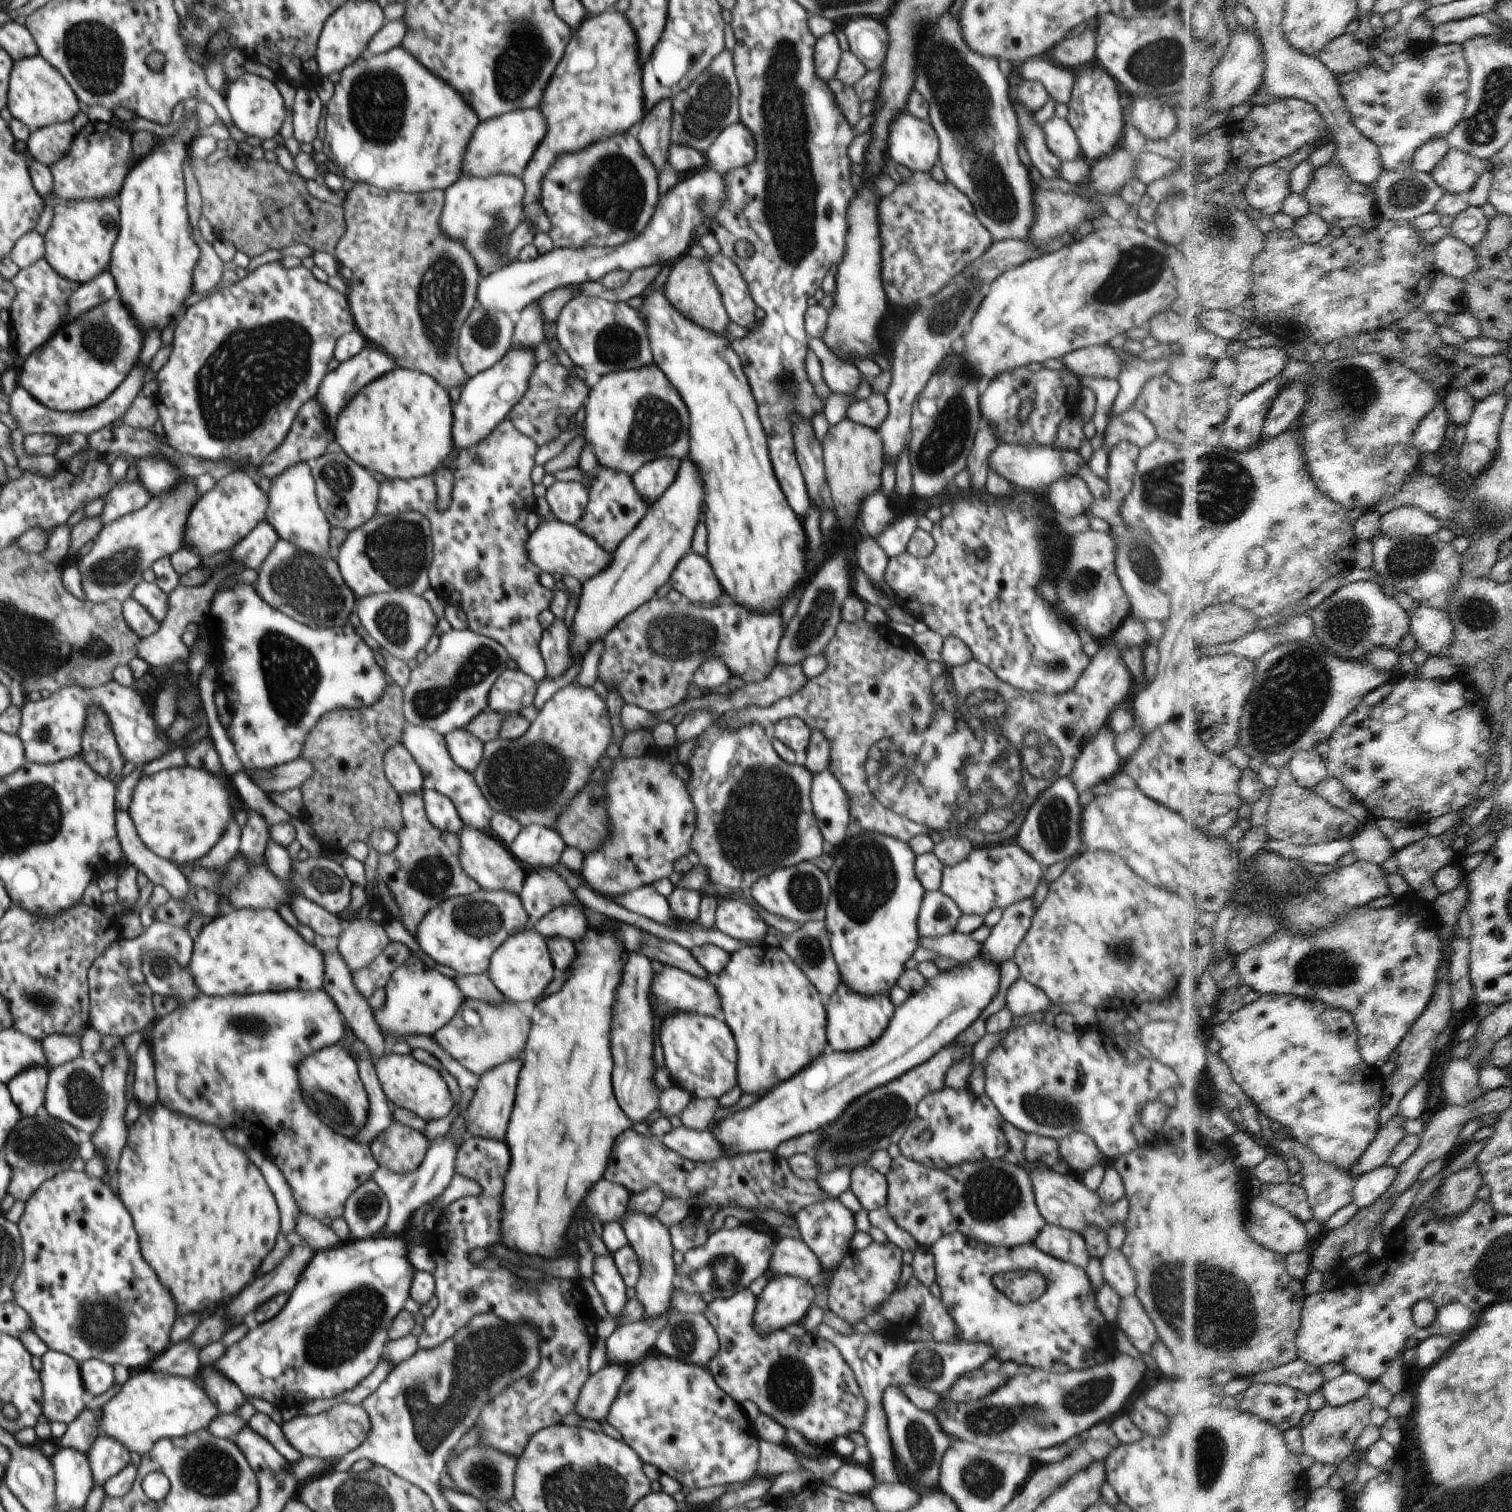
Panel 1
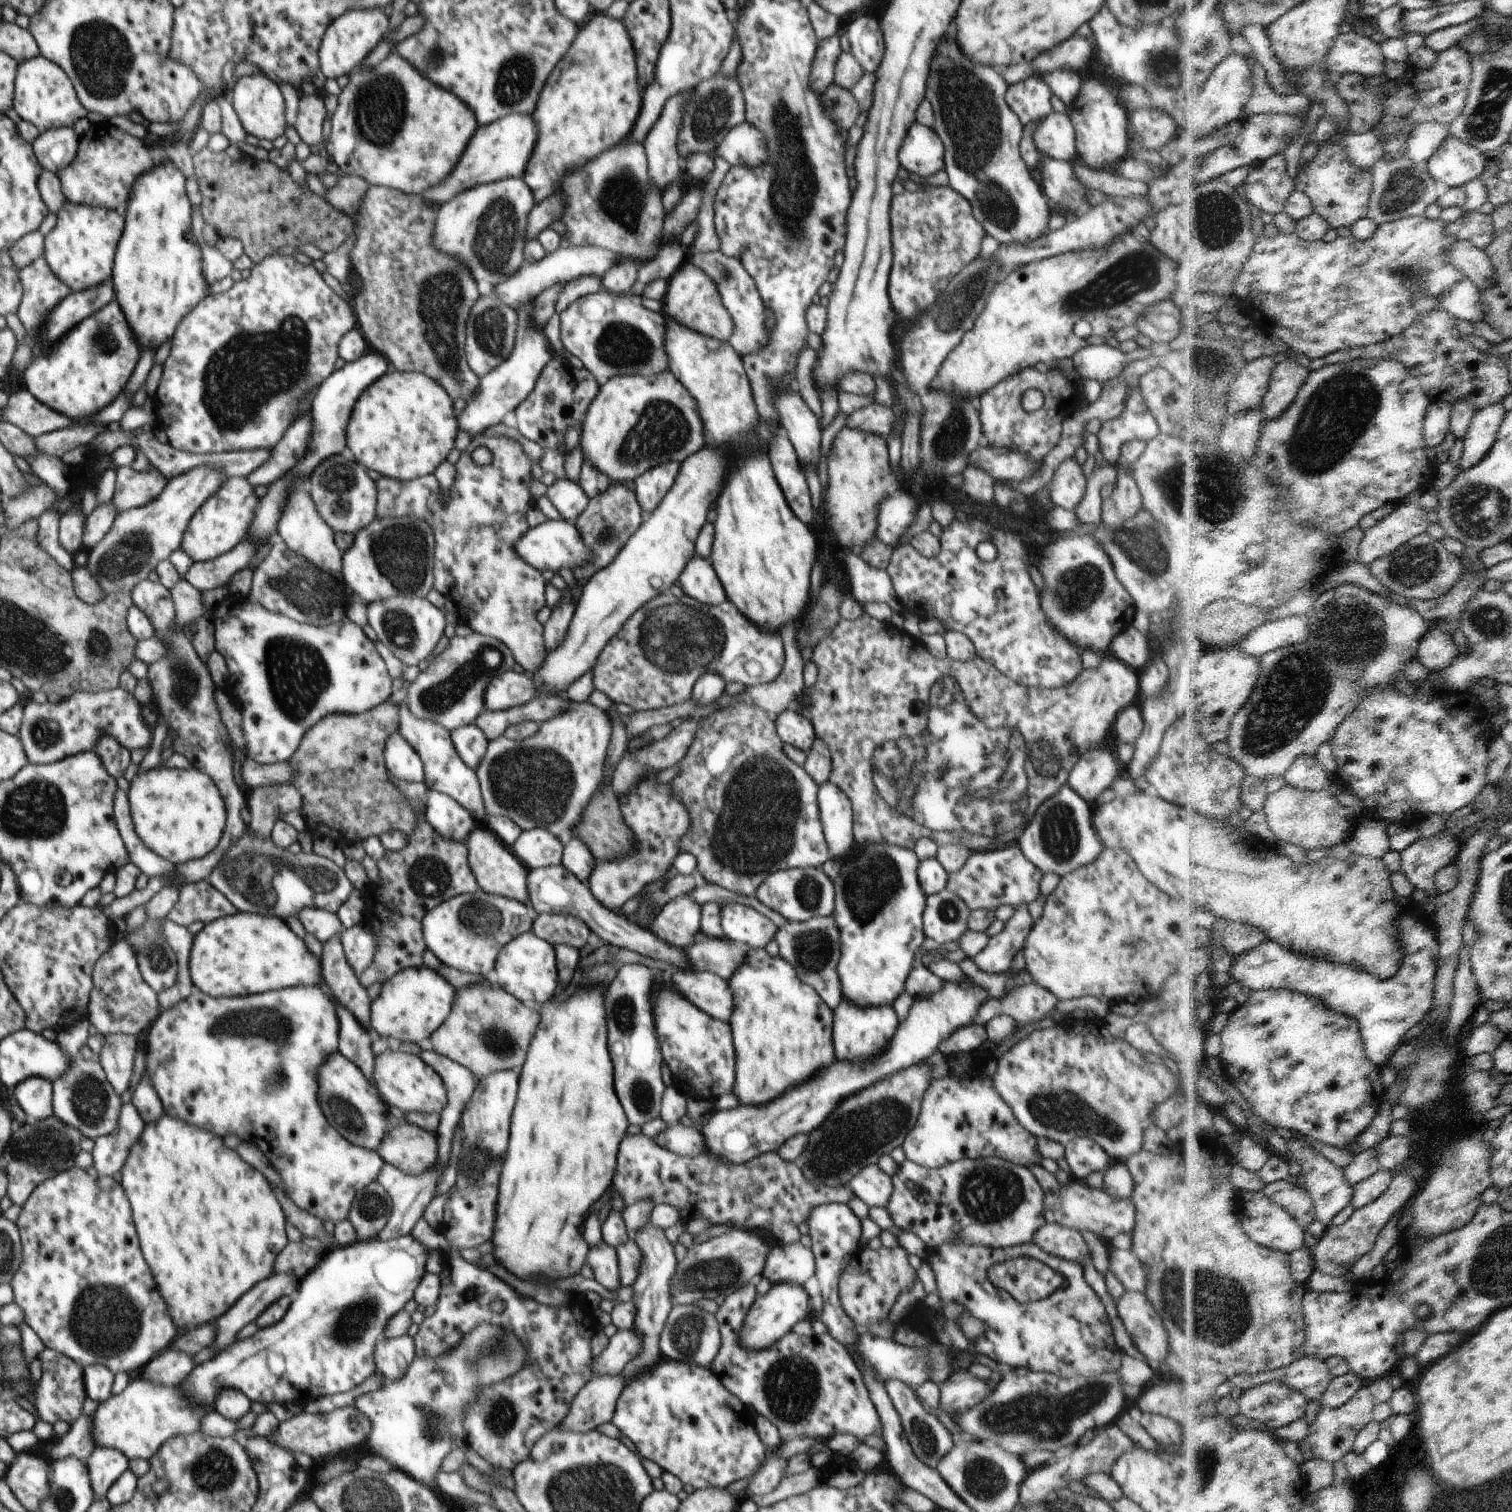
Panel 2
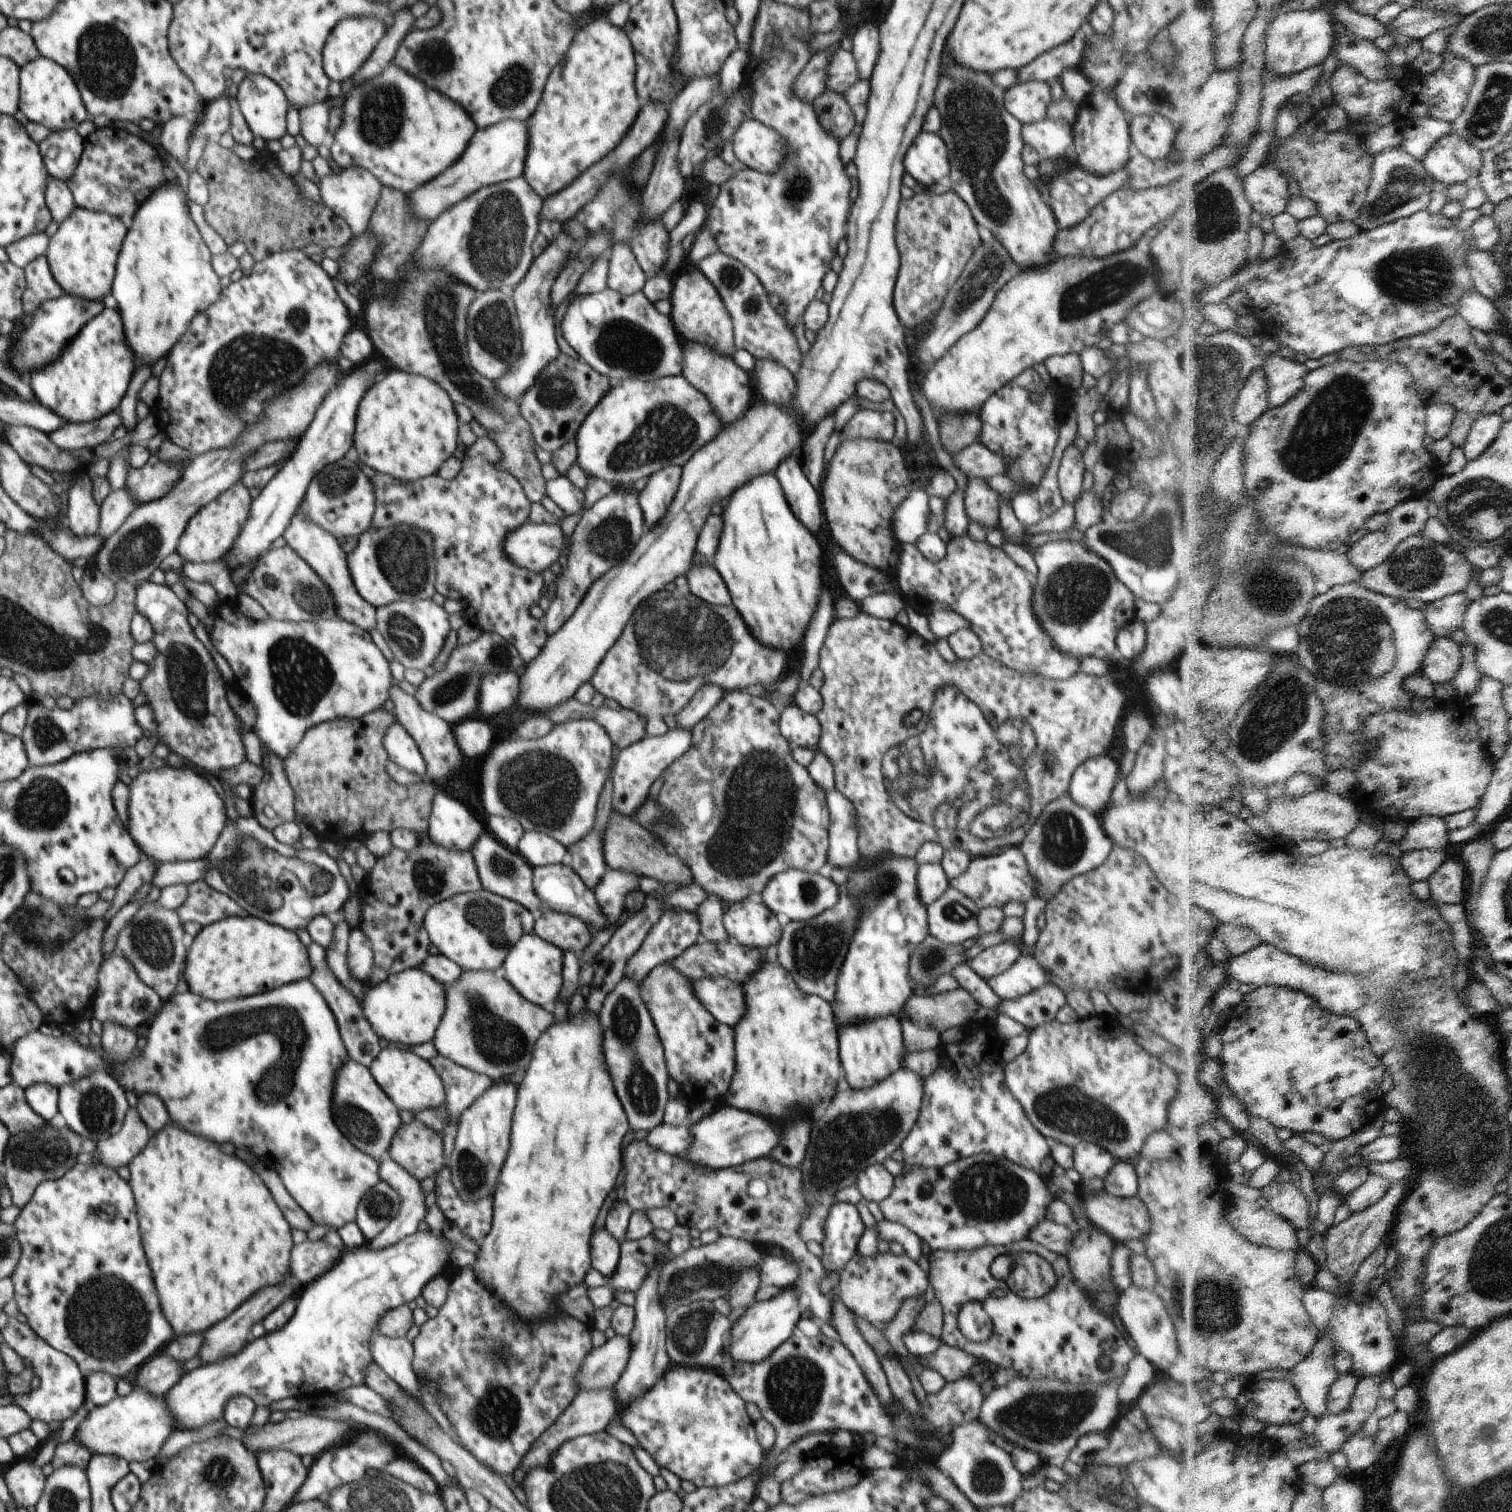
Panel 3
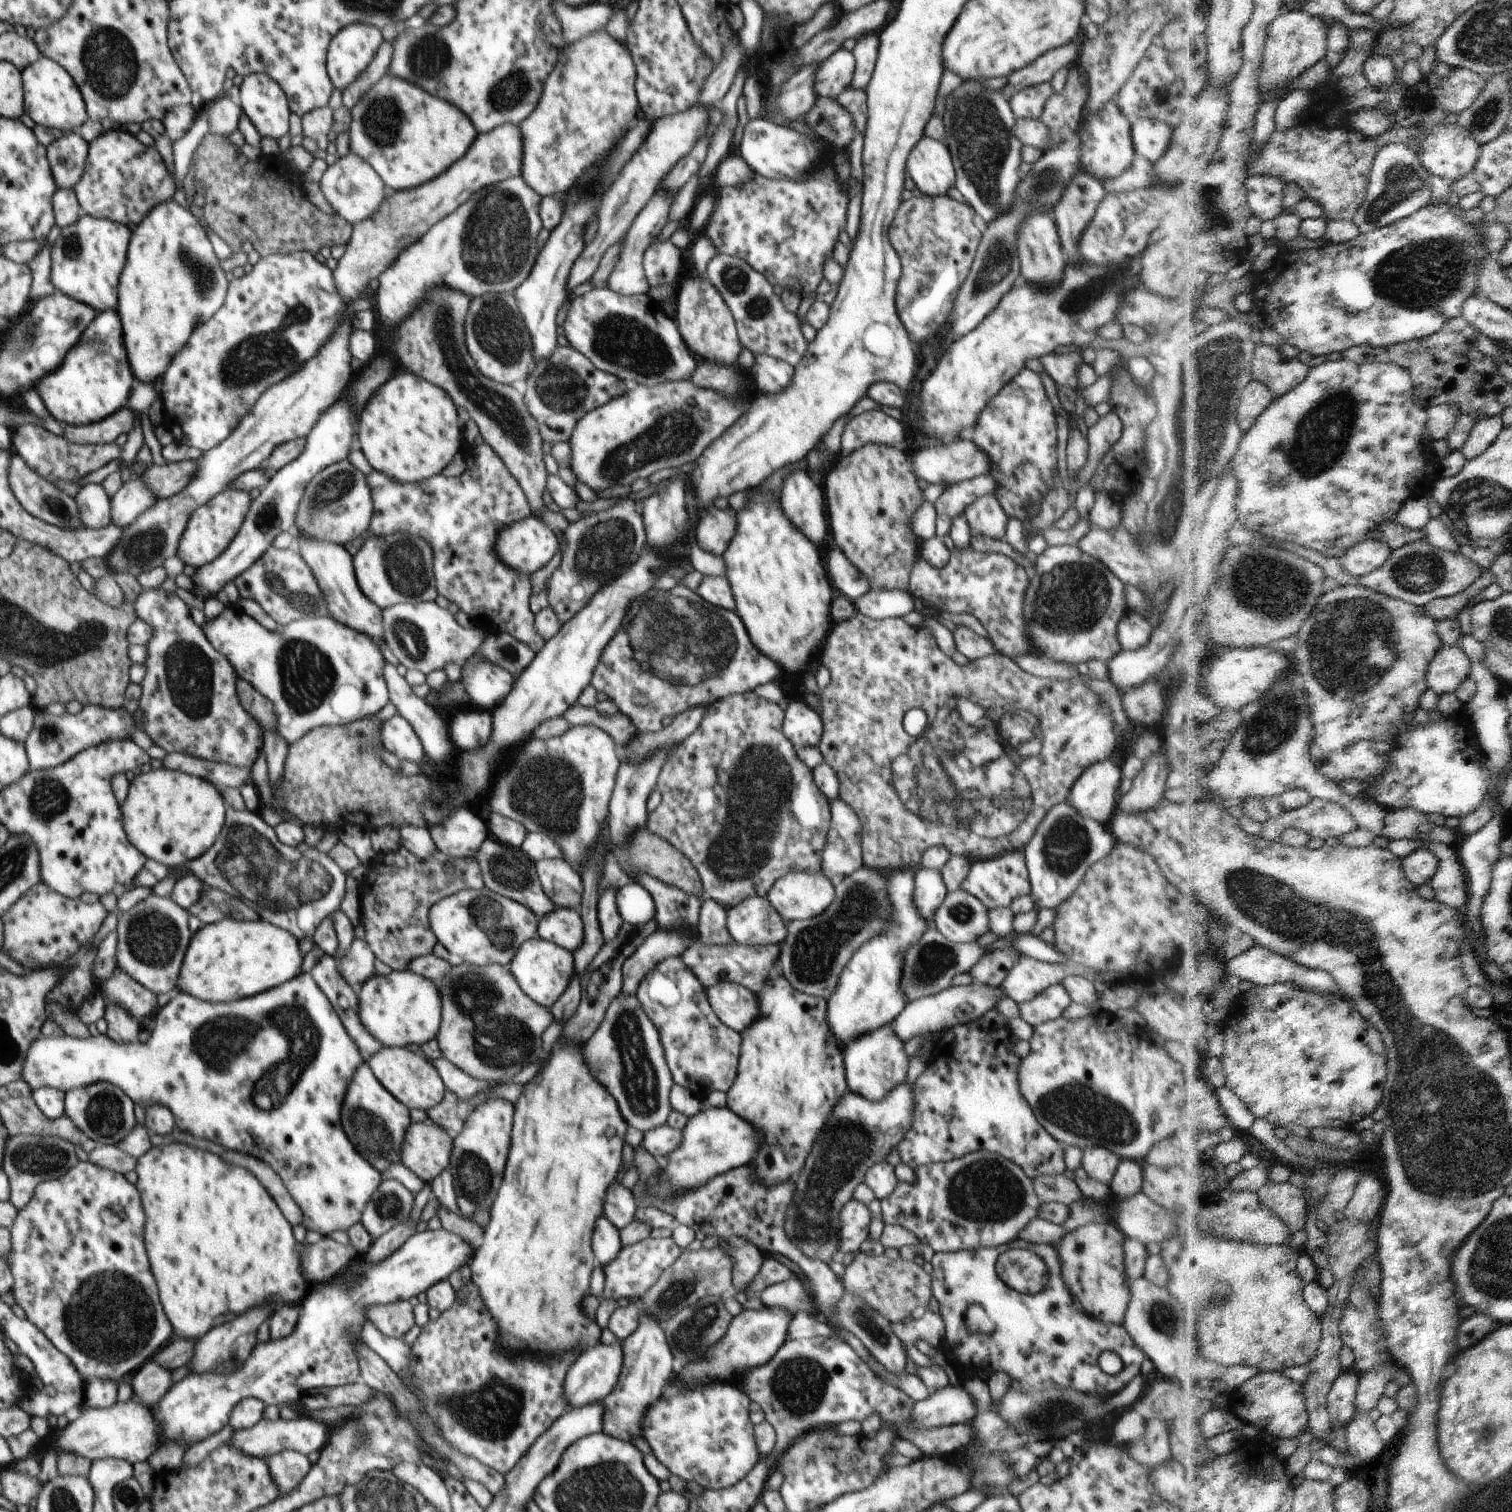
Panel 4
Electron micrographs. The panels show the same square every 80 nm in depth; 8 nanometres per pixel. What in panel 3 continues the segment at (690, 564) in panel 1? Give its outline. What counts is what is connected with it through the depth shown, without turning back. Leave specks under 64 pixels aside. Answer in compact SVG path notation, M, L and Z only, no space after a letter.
M694 566L690 574L686 574L688 592L700 598L708 605L733 606L731 596L726 590L724 580L714 568Z

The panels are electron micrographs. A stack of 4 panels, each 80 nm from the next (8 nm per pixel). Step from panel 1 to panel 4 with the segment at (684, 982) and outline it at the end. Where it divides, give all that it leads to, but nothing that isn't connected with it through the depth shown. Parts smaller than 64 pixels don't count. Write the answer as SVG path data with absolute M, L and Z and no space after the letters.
M722 980L705 989L710 1008L728 1028L741 1034L758 1018L758 1000L751 989L730 980Z

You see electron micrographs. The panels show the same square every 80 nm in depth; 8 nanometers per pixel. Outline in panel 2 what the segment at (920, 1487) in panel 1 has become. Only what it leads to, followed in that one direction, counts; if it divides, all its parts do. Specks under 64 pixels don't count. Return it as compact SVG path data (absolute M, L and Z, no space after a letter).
M886 1380L885 1388L888 1396L890 1396L890 1400L892 1400L892 1404L894 1404L894 1410L898 1412L898 1418L900 1418L898 1426L901 1428L901 1432L906 1434L904 1438L908 1438L908 1444L914 1450L916 1458L920 1462L924 1462L926 1466L936 1470L938 1462L952 1449L955 1441L953 1430L944 1426L934 1414L928 1414L924 1410L924 1406L916 1398L914 1391L904 1382L900 1380Z

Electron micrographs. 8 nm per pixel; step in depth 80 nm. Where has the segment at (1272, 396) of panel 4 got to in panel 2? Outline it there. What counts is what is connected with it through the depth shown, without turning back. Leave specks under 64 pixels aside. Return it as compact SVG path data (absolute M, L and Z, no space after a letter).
M1278 353L1275 357L1262 357L1250 360L1235 383L1235 390L1229 399L1228 415L1250 412L1252 408L1260 408L1271 388L1276 366L1286 362L1286 353Z

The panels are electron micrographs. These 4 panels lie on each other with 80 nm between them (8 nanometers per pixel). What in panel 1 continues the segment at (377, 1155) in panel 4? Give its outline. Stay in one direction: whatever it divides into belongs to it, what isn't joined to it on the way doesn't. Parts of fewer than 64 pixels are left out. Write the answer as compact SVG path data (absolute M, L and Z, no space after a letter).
M342 1043L316 1050L312 1056L306 1056L296 1066L296 1076L300 1078L304 1104L328 1126L345 1138L352 1138L354 1132L364 1128L368 1120L368 1094L359 1076L357 1062L346 1052Z

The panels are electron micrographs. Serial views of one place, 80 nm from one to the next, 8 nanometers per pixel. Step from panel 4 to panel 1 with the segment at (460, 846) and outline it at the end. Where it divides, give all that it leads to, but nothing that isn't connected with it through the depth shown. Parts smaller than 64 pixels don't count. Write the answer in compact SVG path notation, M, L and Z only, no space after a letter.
M422 789L422 800L426 816L432 826L454 835L458 835L464 828L464 822L460 820L456 806L450 802L450 798L436 790Z

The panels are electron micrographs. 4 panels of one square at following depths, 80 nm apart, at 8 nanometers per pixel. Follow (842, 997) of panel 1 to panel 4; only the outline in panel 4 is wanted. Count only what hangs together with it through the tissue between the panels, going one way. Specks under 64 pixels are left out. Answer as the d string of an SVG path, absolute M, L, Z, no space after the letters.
M884 1024L880 1030L872 1030L852 1042L846 1042L841 1051L848 1088L868 1100L884 1100L894 1086L902 1084L907 1078L909 1057L904 1052L904 1047L900 1036L894 1034L892 1024Z

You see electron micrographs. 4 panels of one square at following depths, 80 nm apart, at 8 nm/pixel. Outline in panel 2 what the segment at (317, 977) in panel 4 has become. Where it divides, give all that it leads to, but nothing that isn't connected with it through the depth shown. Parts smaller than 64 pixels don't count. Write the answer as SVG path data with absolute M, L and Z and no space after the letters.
M325 986L326 994L332 998L332 1002L336 1004L336 1013L338 1014L339 1019L339 1042L338 1042L338 1050L339 1052L346 1058L349 1059L352 1063L355 1063L358 1068L360 1068L360 1072L368 1078L368 1082L372 1082L374 1086L376 1086L376 1082L374 1082L374 1064L375 1064L375 1055L372 1052L372 1043L374 1042L374 1037L371 1034L368 1034L368 1030L356 1020L356 1016L346 1008L346 1006L342 1006L340 1002L336 1002L336 998L334 998L334 994L332 994L332 990Z

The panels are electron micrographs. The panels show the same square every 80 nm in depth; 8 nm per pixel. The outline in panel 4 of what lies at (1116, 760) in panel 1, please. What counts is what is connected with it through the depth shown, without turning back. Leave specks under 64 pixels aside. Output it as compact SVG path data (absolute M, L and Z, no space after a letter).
M1110 760L1088 766L1069 793L1068 803L1082 816L1092 818L1106 826L1114 813L1114 804L1119 802L1121 770Z

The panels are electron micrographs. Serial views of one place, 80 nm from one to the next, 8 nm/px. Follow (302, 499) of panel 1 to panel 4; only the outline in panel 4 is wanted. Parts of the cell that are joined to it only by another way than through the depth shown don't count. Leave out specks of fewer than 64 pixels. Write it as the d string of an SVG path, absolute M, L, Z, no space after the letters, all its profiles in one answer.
M297 534L295 537L298 541L301 558L307 563L324 594L330 617L347 628L352 628L352 630L372 638L372 642L376 642L376 646L381 649L382 644L385 643L384 632L382 632L382 610L368 600L358 587L352 564L353 557L340 544L334 544L334 542L322 540L322 538L320 540L308 538L304 534Z

